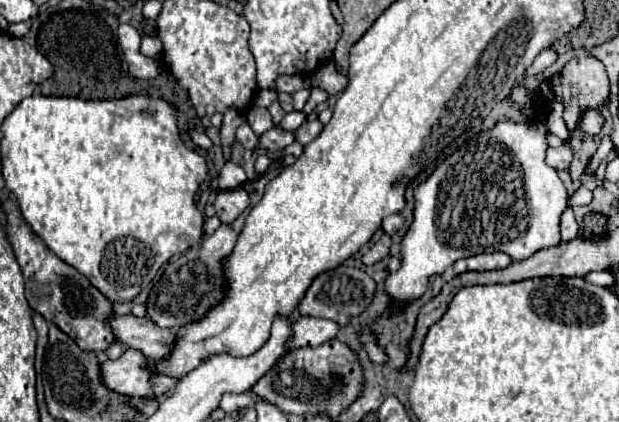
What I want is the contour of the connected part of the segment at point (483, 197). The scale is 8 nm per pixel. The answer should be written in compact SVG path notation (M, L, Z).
M502 119L492 129L480 131L446 157L428 179L414 189L414 219L402 237L400 269L390 273L384 283L384 291L390 305L406 309L412 301L422 297L428 289L432 275L442 275L456 259L464 259L480 253L502 251L514 261L528 259L532 253L554 247L560 243L560 215L566 209L568 195L554 167L546 163L546 127L540 121L512 121Z

